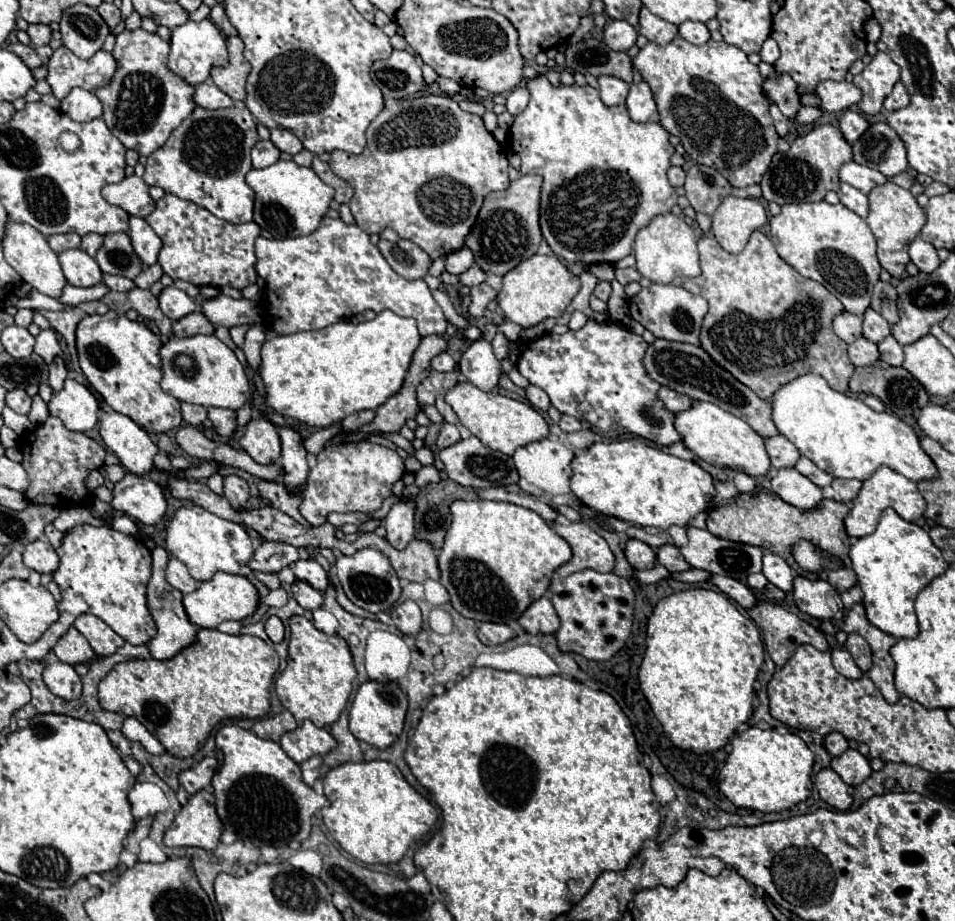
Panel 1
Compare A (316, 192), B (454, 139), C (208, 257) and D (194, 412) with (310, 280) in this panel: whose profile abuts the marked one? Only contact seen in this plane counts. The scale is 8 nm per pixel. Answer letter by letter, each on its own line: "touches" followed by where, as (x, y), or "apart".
A: touches (305, 234)
B: touches (362, 229)
C: touches (256, 257)
D: apart

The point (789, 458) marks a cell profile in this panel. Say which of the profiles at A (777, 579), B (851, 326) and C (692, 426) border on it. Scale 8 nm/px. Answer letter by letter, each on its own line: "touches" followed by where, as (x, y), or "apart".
A: apart
B: apart
C: touches (768, 454)

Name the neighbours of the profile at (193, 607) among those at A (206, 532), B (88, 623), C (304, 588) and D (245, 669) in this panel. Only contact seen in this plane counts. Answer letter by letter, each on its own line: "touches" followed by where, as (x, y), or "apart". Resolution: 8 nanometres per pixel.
A: touches (217, 572)
B: apart
C: apart
D: touches (207, 627)

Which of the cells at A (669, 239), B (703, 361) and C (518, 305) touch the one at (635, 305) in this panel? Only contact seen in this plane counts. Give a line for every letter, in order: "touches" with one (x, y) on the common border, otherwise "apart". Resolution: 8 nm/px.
A: touches (666, 283)
B: touches (677, 341)
C: apart

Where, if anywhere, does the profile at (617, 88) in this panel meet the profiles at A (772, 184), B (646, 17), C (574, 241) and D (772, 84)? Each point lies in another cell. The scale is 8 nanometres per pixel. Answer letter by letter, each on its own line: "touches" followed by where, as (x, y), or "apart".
A: apart
B: apart
C: touches (607, 104)
D: apart

